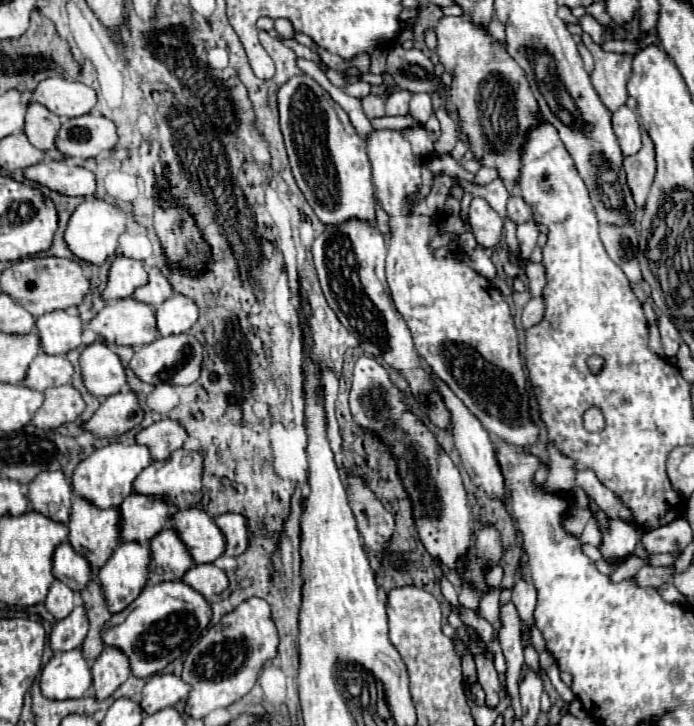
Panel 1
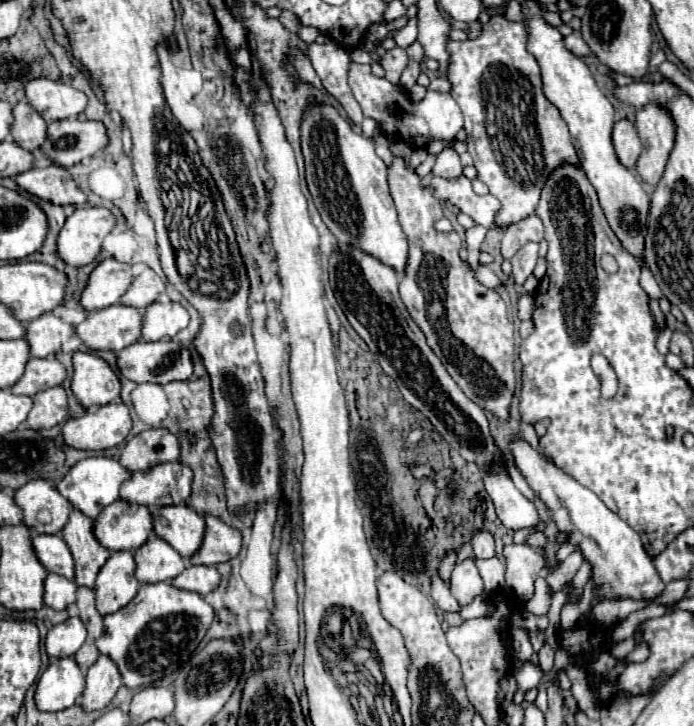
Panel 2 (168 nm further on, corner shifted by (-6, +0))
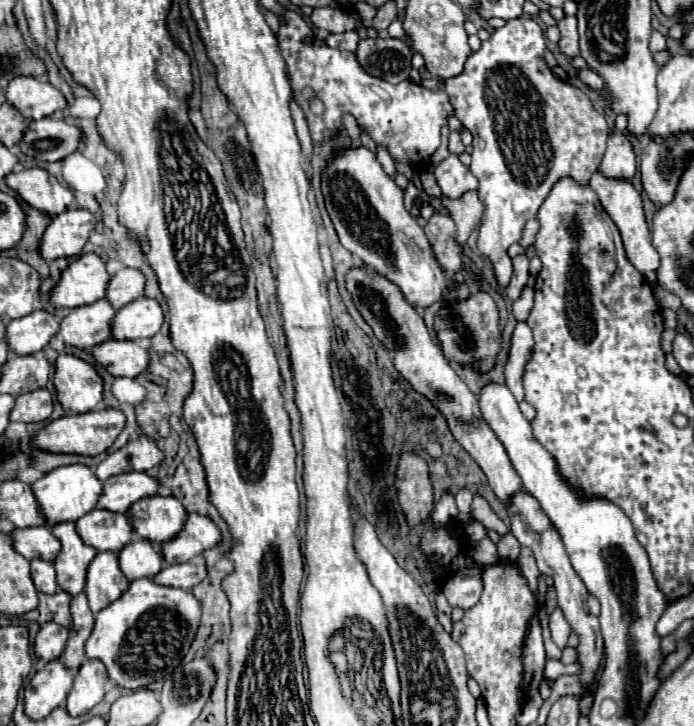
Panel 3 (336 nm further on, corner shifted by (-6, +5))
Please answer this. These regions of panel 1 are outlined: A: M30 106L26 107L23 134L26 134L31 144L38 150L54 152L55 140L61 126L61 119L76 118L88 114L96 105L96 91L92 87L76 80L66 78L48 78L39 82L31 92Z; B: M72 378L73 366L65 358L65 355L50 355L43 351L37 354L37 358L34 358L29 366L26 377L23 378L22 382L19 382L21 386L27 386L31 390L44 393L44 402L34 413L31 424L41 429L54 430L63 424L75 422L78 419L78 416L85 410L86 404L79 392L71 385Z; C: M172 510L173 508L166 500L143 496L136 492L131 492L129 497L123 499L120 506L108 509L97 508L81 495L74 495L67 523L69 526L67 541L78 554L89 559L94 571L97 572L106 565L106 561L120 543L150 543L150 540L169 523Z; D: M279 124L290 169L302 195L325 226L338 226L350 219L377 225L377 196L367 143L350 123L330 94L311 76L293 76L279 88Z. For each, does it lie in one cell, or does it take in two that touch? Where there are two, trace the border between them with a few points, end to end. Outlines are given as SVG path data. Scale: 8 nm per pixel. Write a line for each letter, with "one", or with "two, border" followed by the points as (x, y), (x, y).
A: two, border (32, 102), (35, 101), (45, 106), (60, 119)
B: two, border (70, 384), (50, 386), (42, 392)
C: two, border (117, 507), (120, 512), (121, 542)
D: one

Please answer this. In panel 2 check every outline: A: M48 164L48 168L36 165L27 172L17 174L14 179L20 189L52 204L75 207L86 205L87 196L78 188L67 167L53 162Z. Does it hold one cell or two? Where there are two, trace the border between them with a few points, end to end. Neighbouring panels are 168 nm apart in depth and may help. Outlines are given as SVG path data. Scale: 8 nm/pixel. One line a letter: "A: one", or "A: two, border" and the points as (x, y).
A: one

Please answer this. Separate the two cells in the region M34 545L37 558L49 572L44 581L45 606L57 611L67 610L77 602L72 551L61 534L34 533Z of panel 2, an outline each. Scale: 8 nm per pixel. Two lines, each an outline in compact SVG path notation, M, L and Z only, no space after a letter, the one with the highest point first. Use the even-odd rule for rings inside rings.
M34 533L36 556L49 573L59 574L68 580L75 578L75 563L72 551L61 534Z
M48 573L44 581L44 604L52 610L67 610L77 602L77 584L72 580L59 576L59 574Z

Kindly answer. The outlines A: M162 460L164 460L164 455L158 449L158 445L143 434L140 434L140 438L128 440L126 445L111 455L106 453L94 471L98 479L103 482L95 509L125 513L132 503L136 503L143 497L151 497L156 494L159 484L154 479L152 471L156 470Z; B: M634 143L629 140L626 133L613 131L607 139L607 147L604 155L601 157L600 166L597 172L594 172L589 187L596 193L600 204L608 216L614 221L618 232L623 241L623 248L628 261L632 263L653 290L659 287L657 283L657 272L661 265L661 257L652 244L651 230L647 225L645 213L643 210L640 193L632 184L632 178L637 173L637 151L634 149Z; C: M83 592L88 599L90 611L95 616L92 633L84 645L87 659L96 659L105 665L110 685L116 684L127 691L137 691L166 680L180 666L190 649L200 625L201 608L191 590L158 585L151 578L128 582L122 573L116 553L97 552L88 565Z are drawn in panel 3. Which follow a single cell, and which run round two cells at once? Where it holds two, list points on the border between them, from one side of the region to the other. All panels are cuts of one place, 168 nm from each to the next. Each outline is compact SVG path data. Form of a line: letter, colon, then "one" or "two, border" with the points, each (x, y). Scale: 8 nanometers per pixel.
A: two, border (151, 473), (148, 471), (120, 472), (118, 474), (111, 474), (103, 482)
B: two, border (597, 172), (609, 179), (630, 181)
C: two, border (130, 582), (112, 602), (102, 608), (95, 616)

